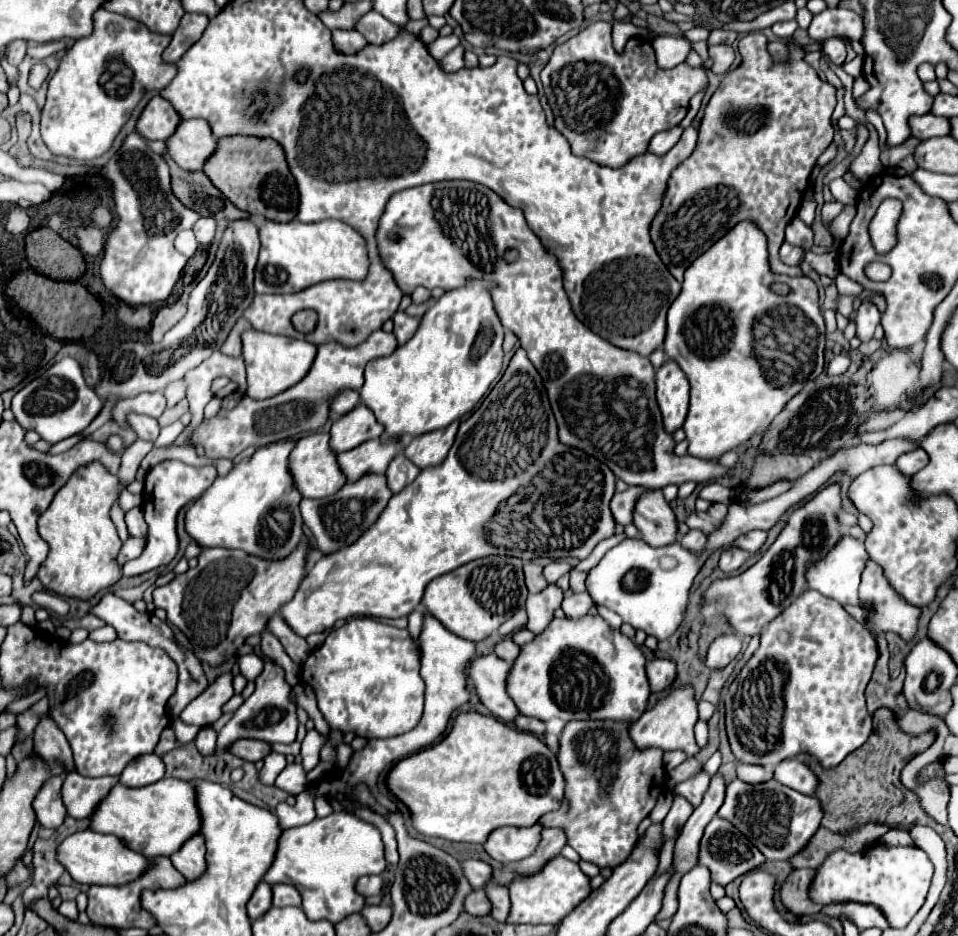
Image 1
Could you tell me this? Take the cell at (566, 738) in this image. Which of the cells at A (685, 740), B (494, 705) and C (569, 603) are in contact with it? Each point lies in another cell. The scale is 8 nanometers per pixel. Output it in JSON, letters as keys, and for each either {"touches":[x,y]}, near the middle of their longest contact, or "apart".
{"A":{"touches":[637,747]},"B":"apart","C":"apart"}

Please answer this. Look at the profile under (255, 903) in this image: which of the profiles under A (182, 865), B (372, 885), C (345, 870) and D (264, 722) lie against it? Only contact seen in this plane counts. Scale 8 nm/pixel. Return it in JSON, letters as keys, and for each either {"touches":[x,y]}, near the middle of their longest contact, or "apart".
{"A":"apart","B":"apart","C":{"touches":[267,883]},"D":"apart"}

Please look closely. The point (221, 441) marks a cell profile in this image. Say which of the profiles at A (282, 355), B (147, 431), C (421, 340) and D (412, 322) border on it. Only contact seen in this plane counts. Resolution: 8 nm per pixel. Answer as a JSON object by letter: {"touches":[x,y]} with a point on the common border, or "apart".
{"A":{"touches":[289,387]},"B":"apart","C":{"touches":[373,359]},"D":{"touches":[395,337]}}

